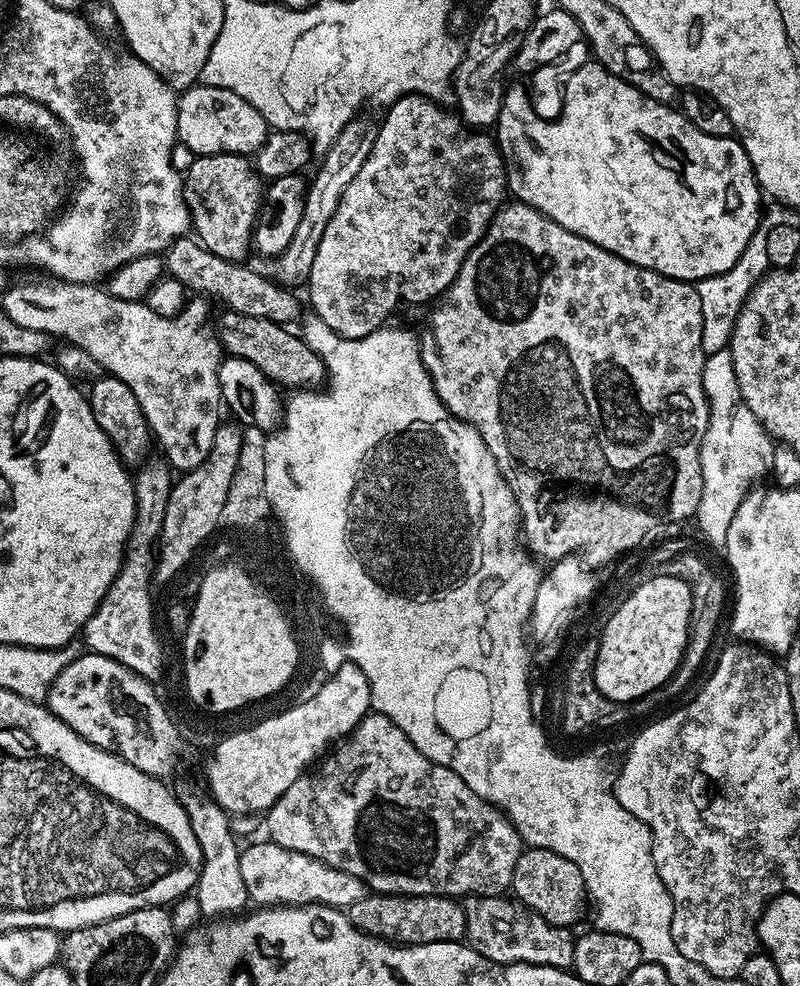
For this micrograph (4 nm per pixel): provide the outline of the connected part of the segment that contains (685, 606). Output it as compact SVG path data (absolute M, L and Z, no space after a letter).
M655 577L638 586L613 614L612 624L602 624L604 648L598 650L593 678L607 699L630 703L661 688L679 666L688 646L692 595L686 582Z

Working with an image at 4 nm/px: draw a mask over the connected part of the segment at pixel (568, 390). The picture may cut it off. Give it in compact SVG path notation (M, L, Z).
M508 202L501 207L500 211L492 219L486 234L477 242L474 250L470 250L470 254L462 262L454 282L436 306L437 308L432 312L432 325L425 330L424 336L422 332L422 335L419 337L422 362L430 374L432 385L438 394L438 398L459 420L464 420L467 424L474 425L478 430L478 434L482 434L490 454L494 454L494 462L498 466L500 473L506 478L506 482L516 499L516 504L520 508L522 540L533 557L539 558L541 561L547 560L547 562L560 560L564 557L560 553L560 550L564 550L564 544L562 542L554 542L556 530L554 530L554 520L550 522L550 516L548 516L548 508L550 508L548 504L698 504L698 502L702 502L700 443L706 434L706 426L708 425L708 399L706 398L706 390L702 386L702 370L704 369L705 357L702 348L702 307L695 283L687 280L675 280L669 276L658 274L654 270L646 270L642 266L634 266L622 258L610 254L610 250L602 250L602 246L594 246L594 242L590 242L578 234L570 234L570 230L566 230L566 226L558 226L558 222L546 218L546 214L534 210L526 204Z

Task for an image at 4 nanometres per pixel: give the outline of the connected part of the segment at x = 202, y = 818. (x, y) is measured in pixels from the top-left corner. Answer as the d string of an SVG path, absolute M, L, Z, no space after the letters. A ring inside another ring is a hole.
M188 788L178 796L180 804L190 818L190 830L194 830L194 838L198 838L198 846L202 850L200 876L196 880L194 897L196 896L201 910L208 918L228 918L233 914L243 913L250 904L246 882L242 882L242 848L241 845L236 845L236 836L232 833L231 822L228 821L231 820L229 813L219 808L211 795L201 792Z

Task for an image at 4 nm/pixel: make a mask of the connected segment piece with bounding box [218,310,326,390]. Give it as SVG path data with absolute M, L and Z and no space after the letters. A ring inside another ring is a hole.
M231 310L221 311L220 324L218 320L218 335L220 338L220 347L227 355L237 356L238 358L246 358L250 362L254 362L254 366L258 366L258 370L262 370L267 374L268 379L277 386L285 384L288 390L308 390L325 379L324 363L320 361L320 356L310 350L310 346L304 341L303 335L296 336L283 324L275 324L273 320L266 318L254 318L246 314L238 314Z

